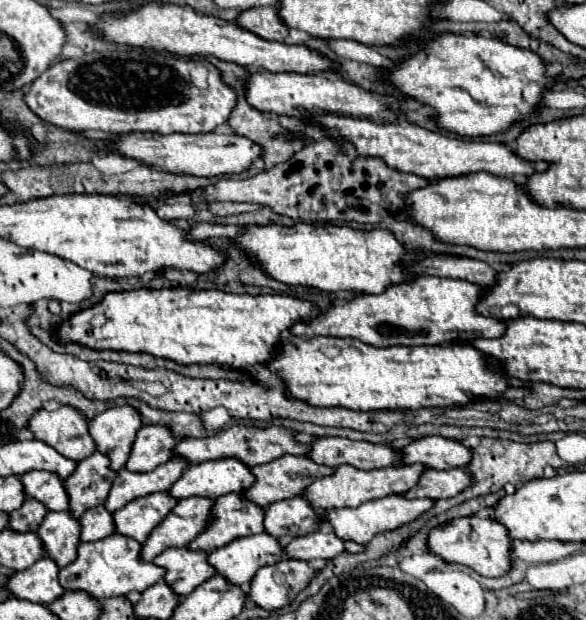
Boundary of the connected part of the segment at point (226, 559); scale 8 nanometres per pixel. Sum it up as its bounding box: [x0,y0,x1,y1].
[210,532,286,586]

